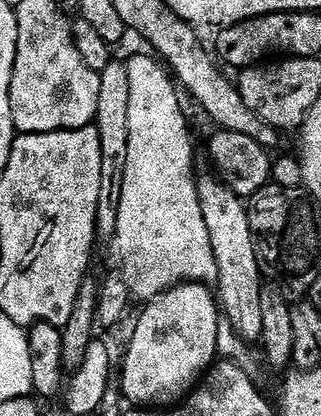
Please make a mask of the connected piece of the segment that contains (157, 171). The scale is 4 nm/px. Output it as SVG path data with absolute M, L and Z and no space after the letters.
M145 54L125 60L129 78L128 161L124 168L114 239L118 243L118 259L122 262L120 274L131 296L135 300L151 301L178 284L217 284L218 270L216 257L212 257L208 225L204 225L204 213L200 209L198 184L194 176L194 143L190 140L190 127L178 100L179 88L169 70L153 54Z

